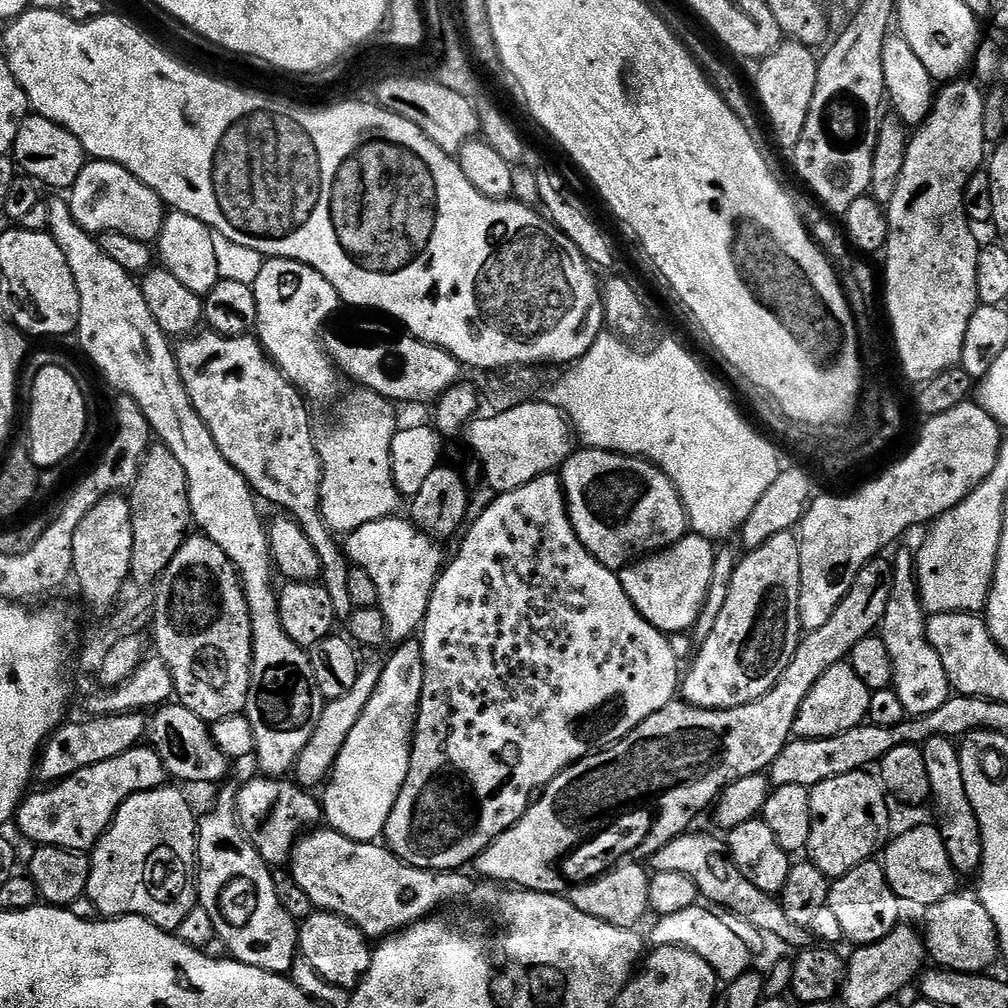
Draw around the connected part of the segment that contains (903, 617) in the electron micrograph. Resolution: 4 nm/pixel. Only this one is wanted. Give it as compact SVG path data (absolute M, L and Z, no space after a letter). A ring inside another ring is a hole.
M911 551L900 552L892 564L892 589L890 590L890 602L886 602L886 614L880 620L879 631L886 642L886 650L890 650L890 662L894 666L894 678L892 688L898 694L905 713L909 717L934 714L938 706L947 702L950 695L950 685L946 666L942 666L942 658L938 650L930 644L928 637L928 616L920 601L920 588L916 585L916 562Z

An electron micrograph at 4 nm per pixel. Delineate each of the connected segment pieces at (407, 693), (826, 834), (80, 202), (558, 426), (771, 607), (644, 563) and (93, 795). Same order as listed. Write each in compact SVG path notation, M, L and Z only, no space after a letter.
M416 638L395 645L396 653L387 663L383 663L378 686L374 694L370 694L370 702L366 702L366 710L362 710L362 718L358 718L354 730L350 730L350 738L346 738L346 746L342 746L342 754L338 754L330 779L323 785L323 819L327 827L346 838L354 838L358 842L367 844L379 841L384 835L386 822L394 810L394 802L398 802L398 794L402 794L402 786L410 770L412 736L416 733L416 715L422 698L424 655L420 646L421 641Z
M868 770L838 774L838 778L826 778L826 782L818 782L818 786L810 790L812 817L806 849L810 863L818 866L822 874L835 878L850 874L854 866L873 859L881 851L885 843L884 835L892 824L887 799L889 797L884 785Z
M89 159L85 163L82 174L72 183L67 201L78 226L86 231L93 234L117 232L145 242L157 239L166 215L166 205L159 194L134 178L130 170L105 160Z
M551 401L544 402L518 402L514 407L505 411L491 413L492 416L475 417L465 425L462 435L466 442L478 456L486 480L495 493L509 492L520 489L526 483L538 476L559 469L574 451L574 436L571 425L560 408L554 407Z
M783 532L739 561L714 630L699 645L700 653L683 677L683 703L710 710L752 704L782 678L801 639L800 541L792 532Z
M689 534L684 536L676 544L671 544L662 552L653 552L651 556L634 560L632 563L619 569L618 575L622 582L622 590L626 590L626 598L634 602L638 614L646 618L660 632L673 634L672 632L684 632L692 630L695 623L698 622L700 611L706 602L707 590L710 588L710 582L714 575L714 564L717 545L709 540L707 536L697 536Z
M137 746L126 750L126 754L118 754L118 758L110 758L106 762L98 762L98 766L86 766L86 770L78 770L78 774L68 776L65 780L53 783L45 792L33 791L31 794L24 797L20 808L16 811L14 817L14 824L20 827L20 832L28 840L33 840L33 845L43 846L45 848L65 848L71 852L82 852L85 854L91 853L92 849L96 847L96 841L108 831L108 827L112 824L112 819L116 816L116 811L123 806L134 794L139 792L149 792L155 788L165 787L169 783L170 777L168 772L162 766L162 758L158 758L158 754L150 746Z

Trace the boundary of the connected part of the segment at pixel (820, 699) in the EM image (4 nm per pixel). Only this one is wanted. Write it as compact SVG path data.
M845 662L830 666L830 670L826 670L818 682L814 682L814 690L806 694L792 731L801 740L817 740L834 738L838 734L846 734L846 730L859 728L868 719L872 694L866 682L854 674L851 664Z

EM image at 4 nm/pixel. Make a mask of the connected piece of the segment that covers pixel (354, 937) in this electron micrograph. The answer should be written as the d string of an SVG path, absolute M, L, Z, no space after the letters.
M316 910L302 921L298 931L300 933L299 955L306 962L310 962L310 966L326 982L338 988L351 990L359 984L360 979L366 974L366 970L370 970L373 945L370 943L369 937L364 936L362 930L358 930L358 926L354 926L346 918L333 912Z

